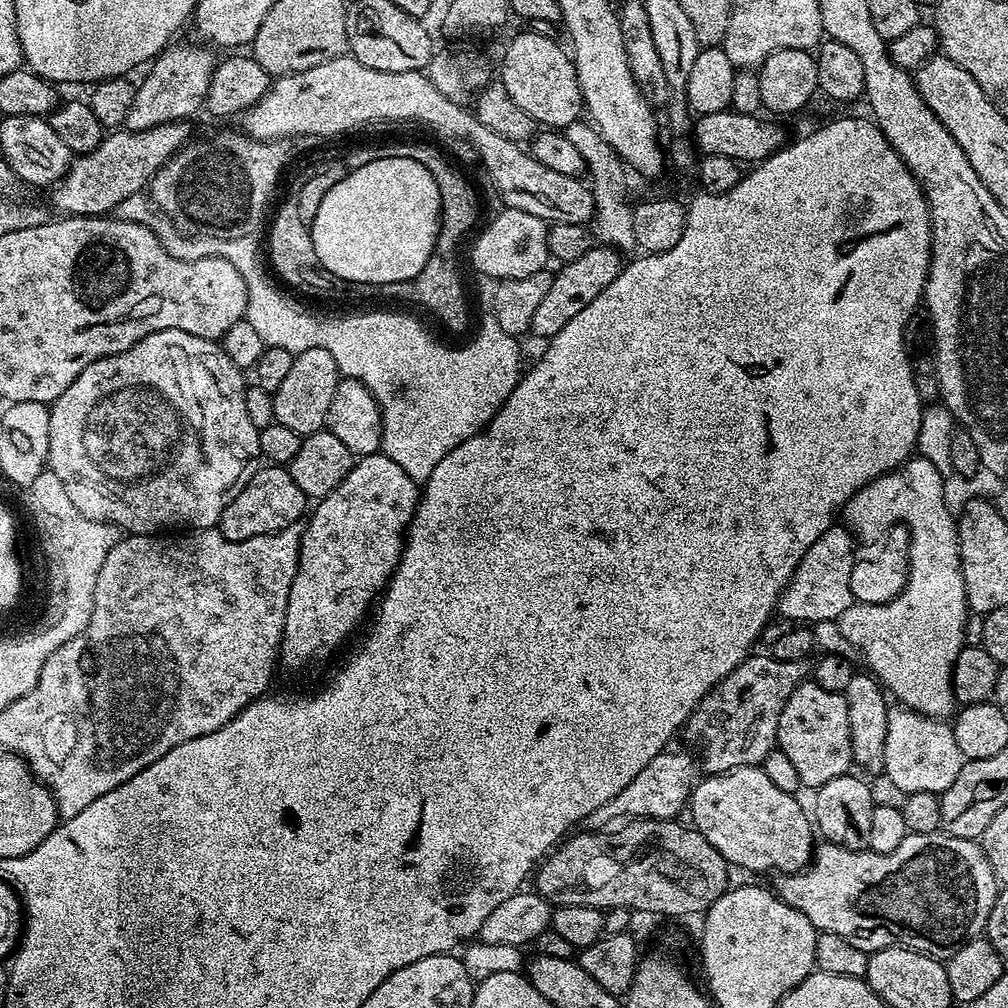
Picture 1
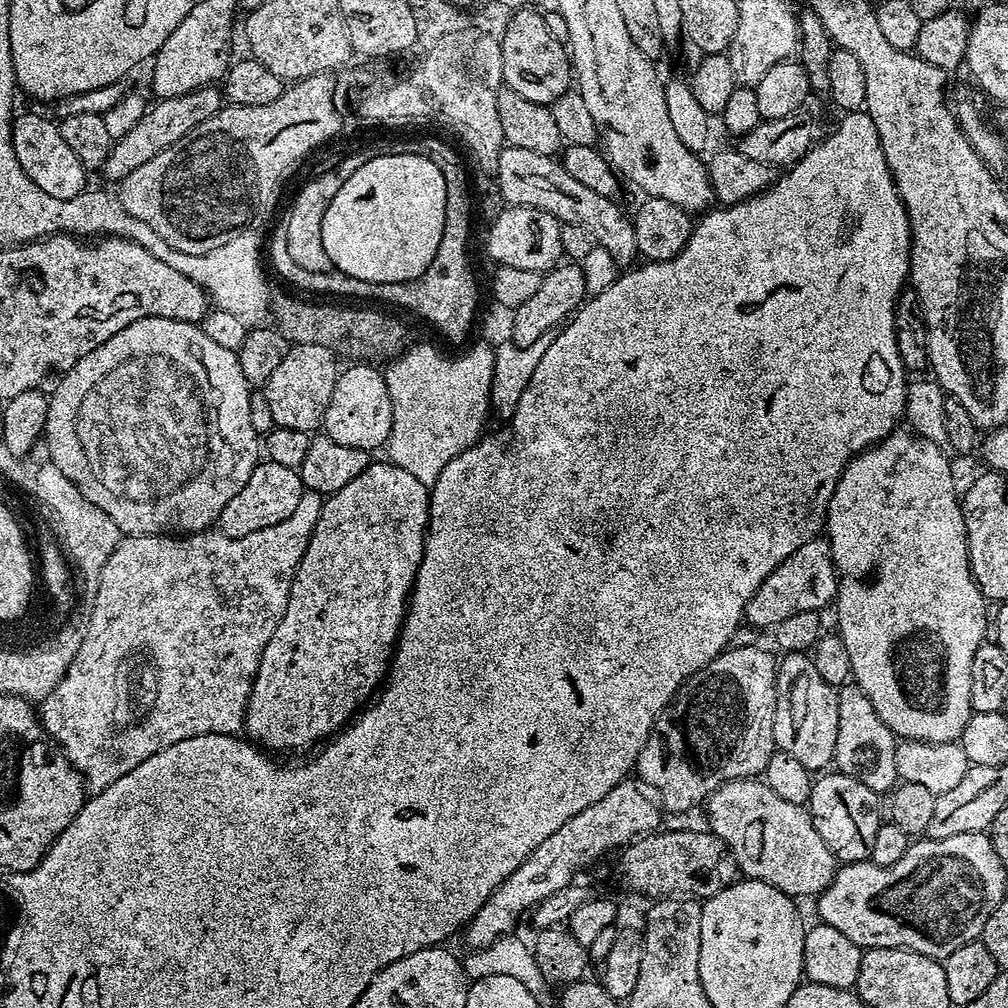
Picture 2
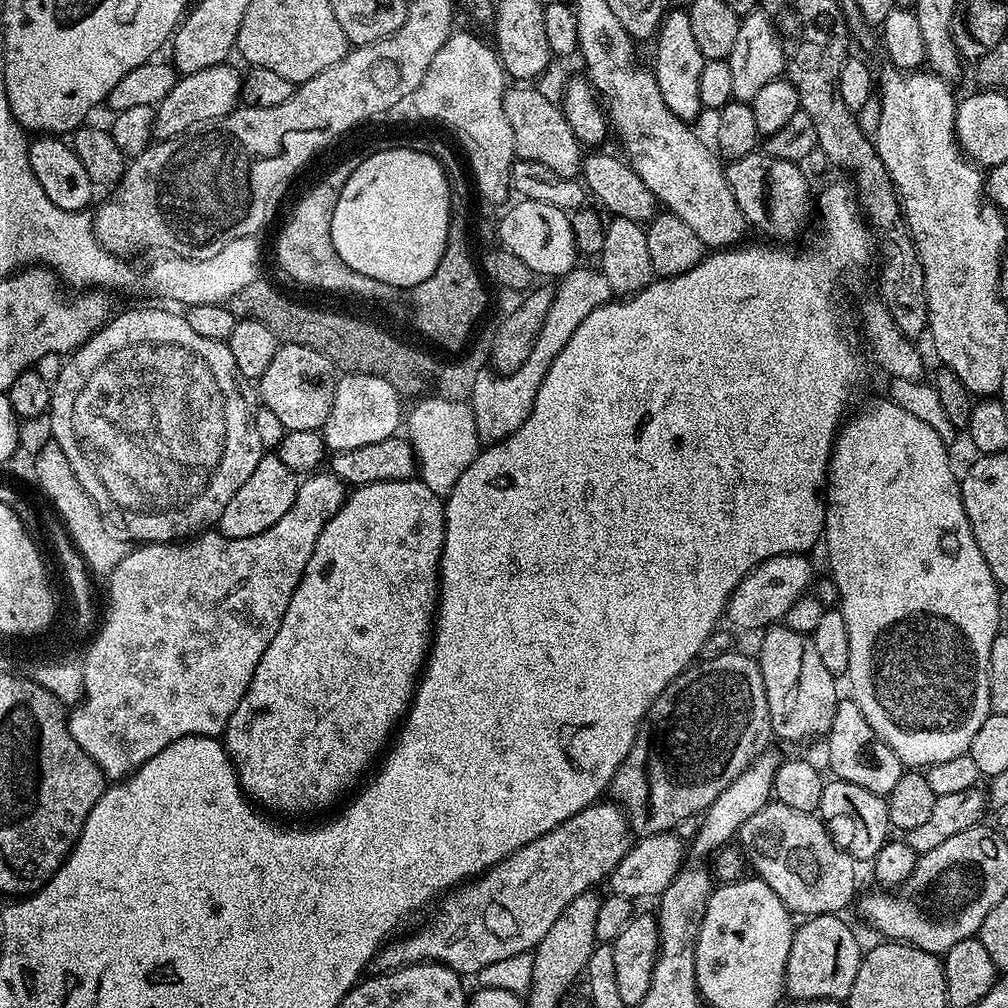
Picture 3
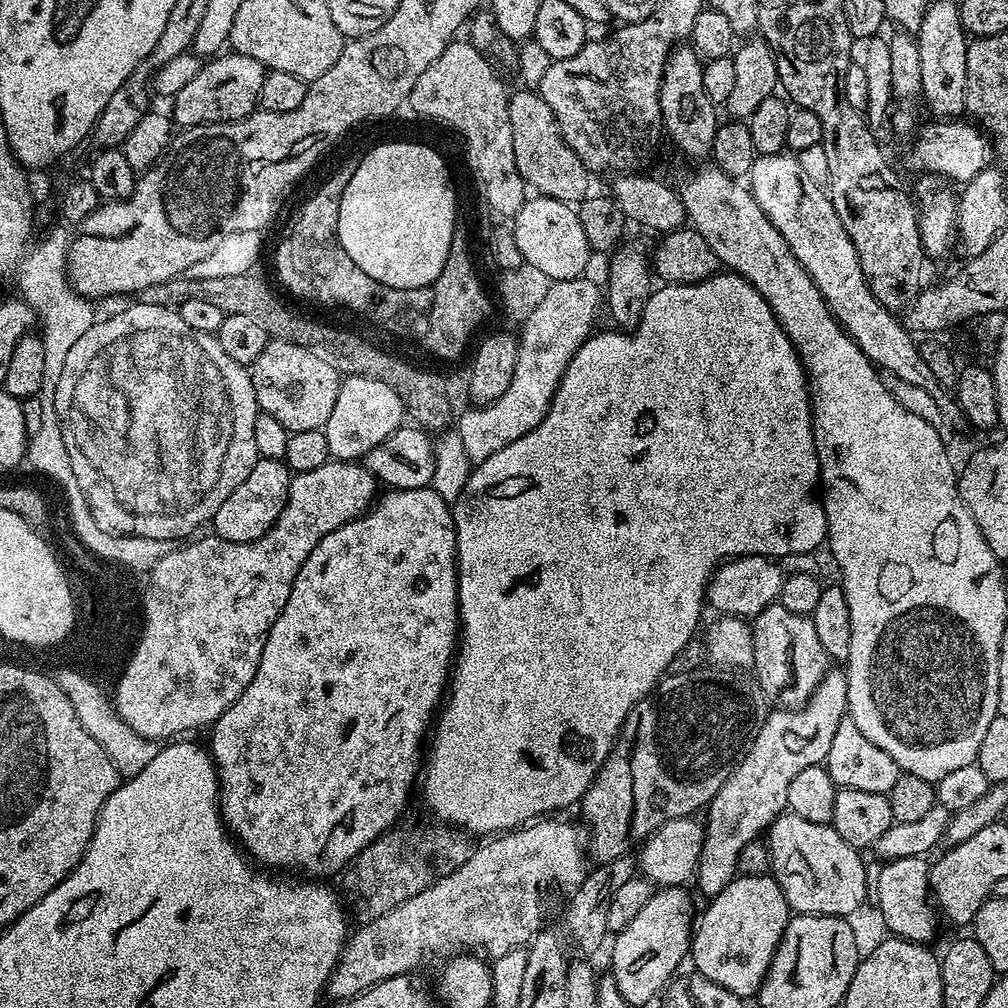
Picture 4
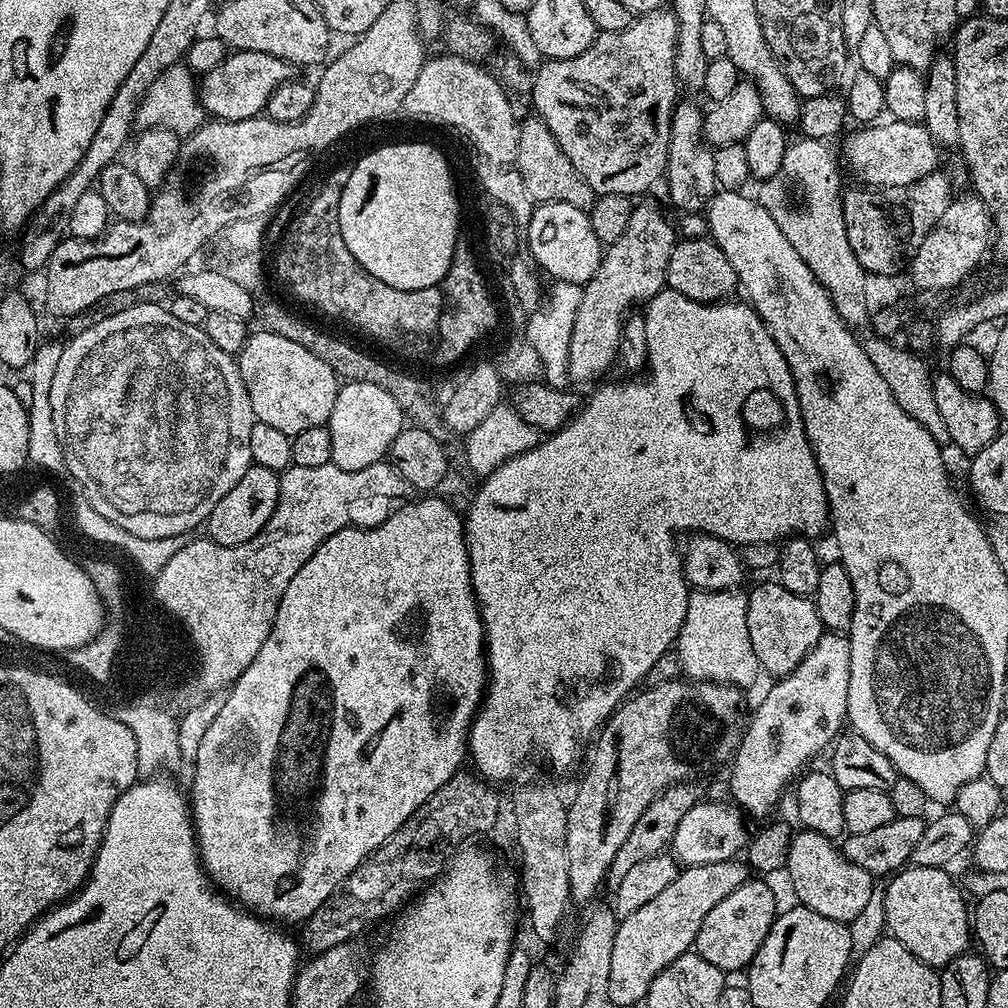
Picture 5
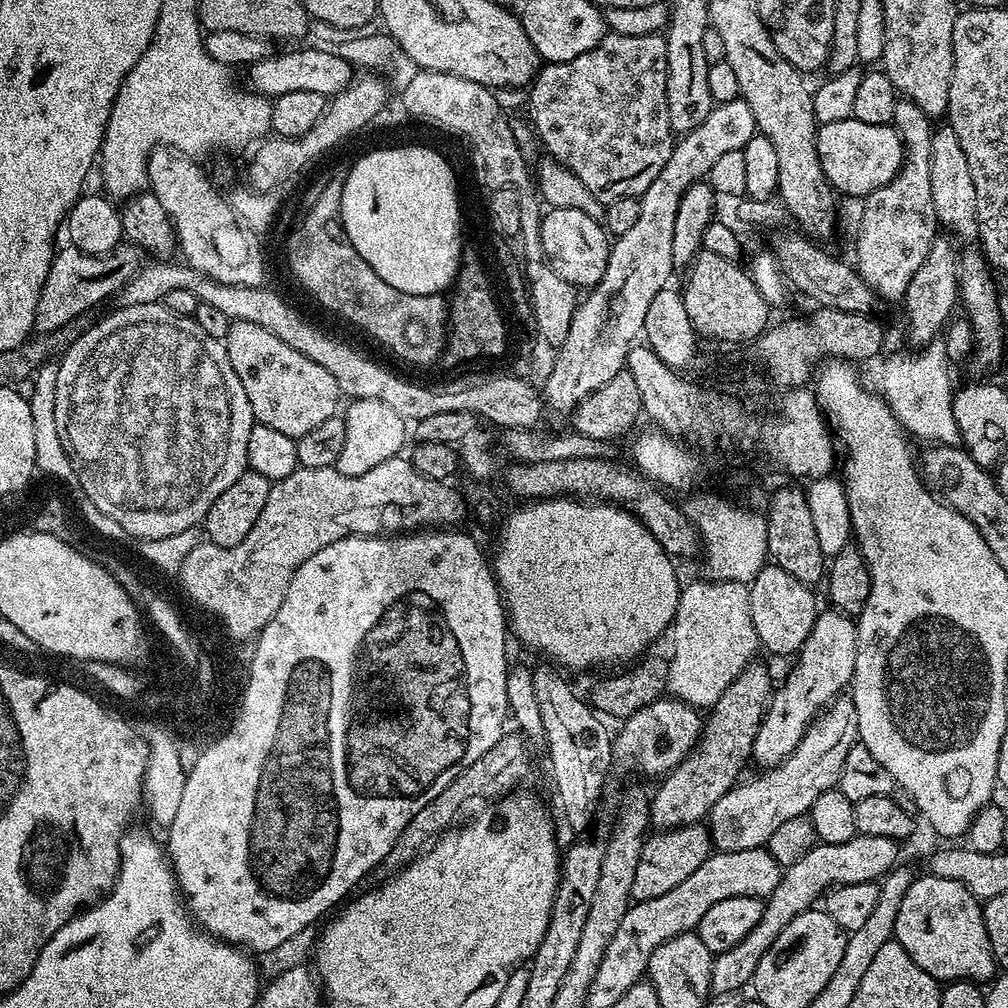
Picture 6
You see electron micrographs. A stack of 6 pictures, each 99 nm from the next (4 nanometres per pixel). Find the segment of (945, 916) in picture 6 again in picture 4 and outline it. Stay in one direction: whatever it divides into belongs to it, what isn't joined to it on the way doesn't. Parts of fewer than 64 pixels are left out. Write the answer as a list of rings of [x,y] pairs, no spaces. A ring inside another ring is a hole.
[[[925,857],[898,858],[887,861],[880,873],[874,876],[874,896],[880,907],[880,916],[893,937],[913,940],[915,944],[927,945],[936,936],[938,912],[930,899],[928,870],[930,864]]]

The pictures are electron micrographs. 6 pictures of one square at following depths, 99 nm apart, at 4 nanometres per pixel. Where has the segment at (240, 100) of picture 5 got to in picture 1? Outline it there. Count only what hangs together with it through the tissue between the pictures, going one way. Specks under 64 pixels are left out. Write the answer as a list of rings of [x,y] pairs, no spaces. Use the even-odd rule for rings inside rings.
[[[188,120],[159,124],[146,132],[116,130],[105,135],[104,141],[85,156],[76,156],[59,185],[51,189],[51,207],[69,216],[102,216],[111,213],[126,198],[144,192],[152,175],[167,160],[189,143],[192,132]]]

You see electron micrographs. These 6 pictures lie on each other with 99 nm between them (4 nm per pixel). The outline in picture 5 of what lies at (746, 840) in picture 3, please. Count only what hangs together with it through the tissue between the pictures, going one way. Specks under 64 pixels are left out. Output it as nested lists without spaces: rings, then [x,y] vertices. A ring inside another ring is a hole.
[[[804,834],[798,842],[793,843],[788,855],[786,875],[792,883],[792,892],[803,907],[814,910],[826,918],[836,920],[839,924],[851,925],[868,908],[872,900],[872,877],[862,866],[854,866],[844,856],[839,847],[836,848],[827,836]]]

